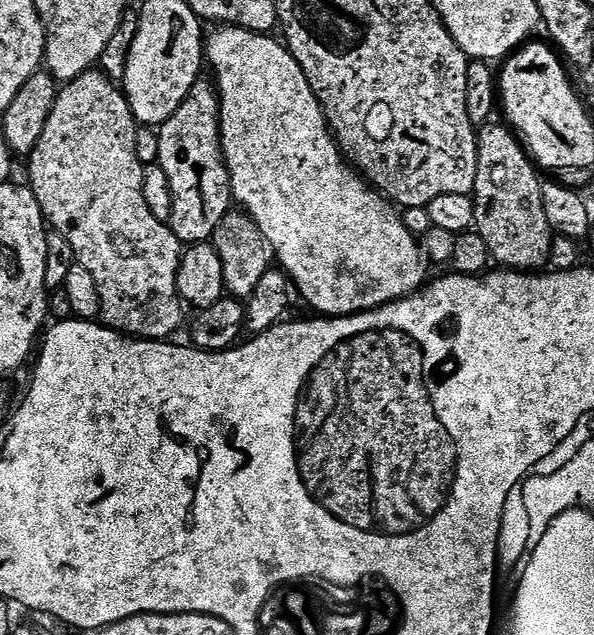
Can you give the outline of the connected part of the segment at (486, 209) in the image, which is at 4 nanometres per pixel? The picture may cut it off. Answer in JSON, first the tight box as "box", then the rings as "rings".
{"box":[474,123,554,273],"rings":[[[489,123],[476,137],[476,222],[474,232],[485,243],[489,257],[504,270],[531,273],[548,264],[554,233],[542,202],[544,184],[517,133],[503,123]]]}

